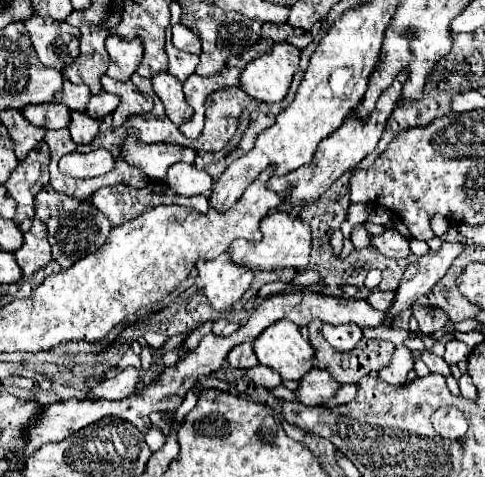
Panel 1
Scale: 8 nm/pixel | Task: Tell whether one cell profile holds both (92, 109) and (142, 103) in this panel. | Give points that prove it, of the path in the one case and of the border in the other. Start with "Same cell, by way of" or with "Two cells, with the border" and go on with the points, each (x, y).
Two cells, with the border (103, 90), (107, 91), (108, 93), (117, 95), (119, 97), (119, 105), (118, 107), (116, 107), (116, 110), (112, 114)

